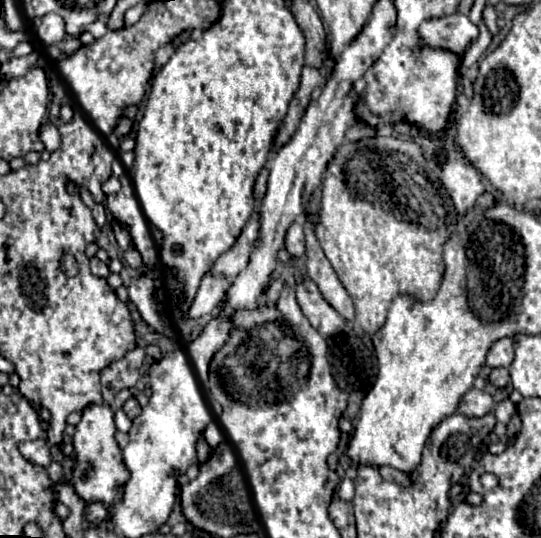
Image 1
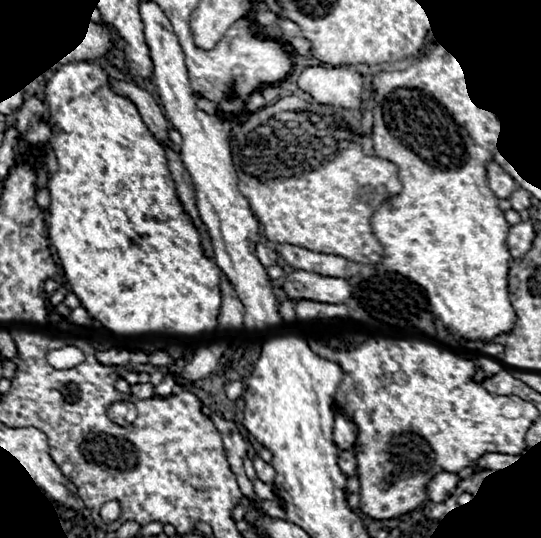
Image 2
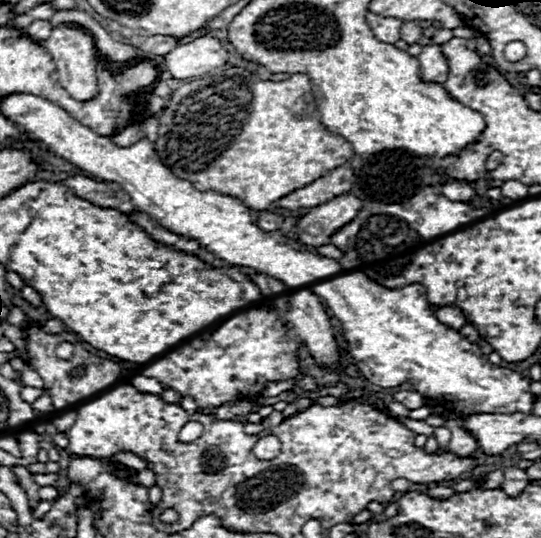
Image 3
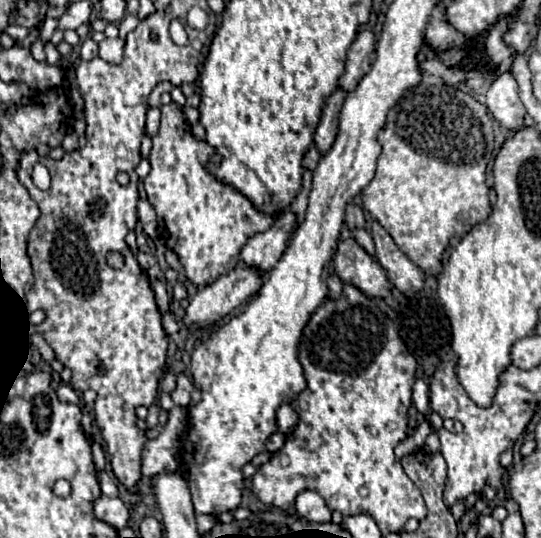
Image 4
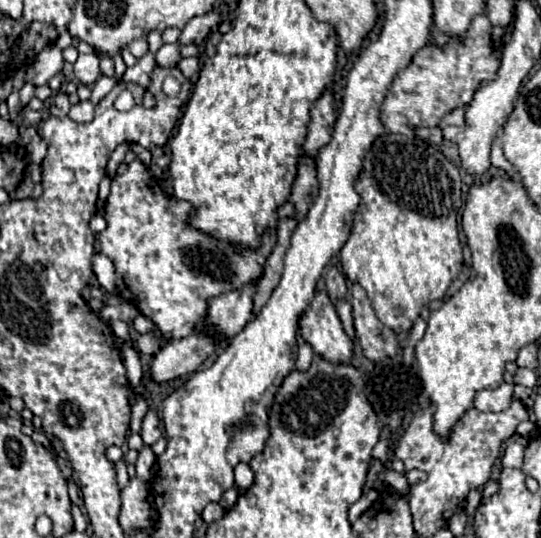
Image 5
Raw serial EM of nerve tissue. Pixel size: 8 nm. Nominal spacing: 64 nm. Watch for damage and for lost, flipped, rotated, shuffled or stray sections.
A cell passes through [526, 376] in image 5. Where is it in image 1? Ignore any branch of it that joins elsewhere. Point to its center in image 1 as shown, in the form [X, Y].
[499, 376]

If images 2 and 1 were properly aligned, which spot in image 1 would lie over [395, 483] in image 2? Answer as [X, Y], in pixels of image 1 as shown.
[221, 500]

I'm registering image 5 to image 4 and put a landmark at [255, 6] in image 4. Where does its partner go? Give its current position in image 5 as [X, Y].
[226, 71]

